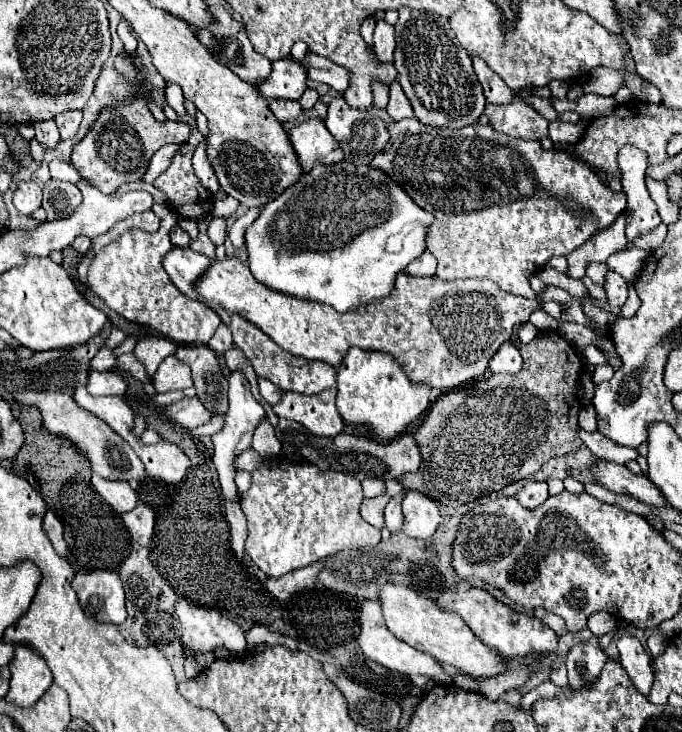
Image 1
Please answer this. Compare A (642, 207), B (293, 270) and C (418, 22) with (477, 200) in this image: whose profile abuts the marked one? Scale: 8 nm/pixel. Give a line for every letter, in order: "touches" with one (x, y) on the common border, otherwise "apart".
A: touches (626, 200)
B: touches (410, 198)
C: touches (442, 127)

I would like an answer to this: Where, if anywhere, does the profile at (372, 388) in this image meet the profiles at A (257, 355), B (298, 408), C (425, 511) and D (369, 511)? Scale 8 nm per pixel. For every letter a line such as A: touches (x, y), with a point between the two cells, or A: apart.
A: touches (335, 378)
B: touches (336, 405)
C: apart
D: apart

